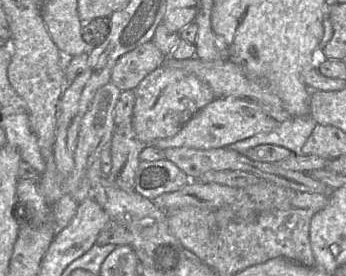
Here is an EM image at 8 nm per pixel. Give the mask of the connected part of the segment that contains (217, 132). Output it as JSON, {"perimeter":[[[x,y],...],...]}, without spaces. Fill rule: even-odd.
{"perimeter":[[[214,98],[196,113],[176,135],[157,140],[154,145],[160,150],[172,147],[195,149],[227,147],[257,134],[270,132],[276,128],[277,124],[278,122],[255,103],[236,98]]]}

